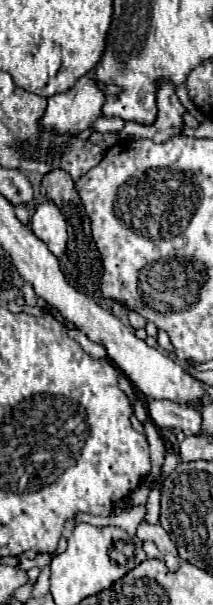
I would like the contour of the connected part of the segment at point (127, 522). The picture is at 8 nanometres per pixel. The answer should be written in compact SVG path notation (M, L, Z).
M132 506L128 510L122 510L120 514L112 514L112 516L92 516L92 514L76 514L76 522L88 522L88 524L98 524L98 526L118 526L122 530L126 530L130 536L136 534L138 524L142 522L146 514L144 506Z

